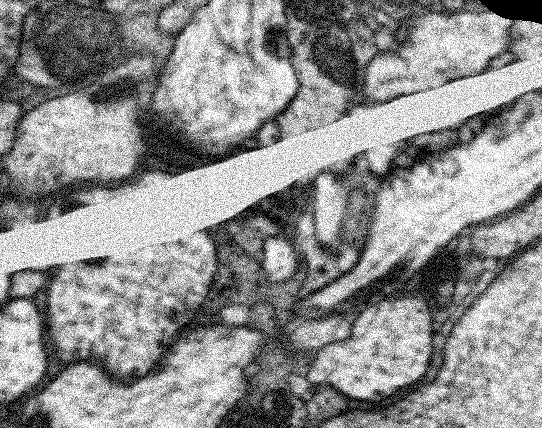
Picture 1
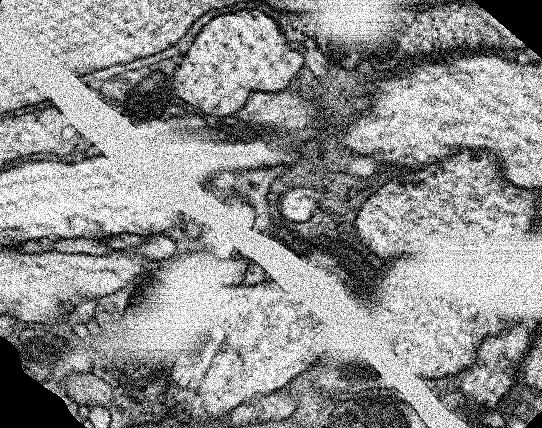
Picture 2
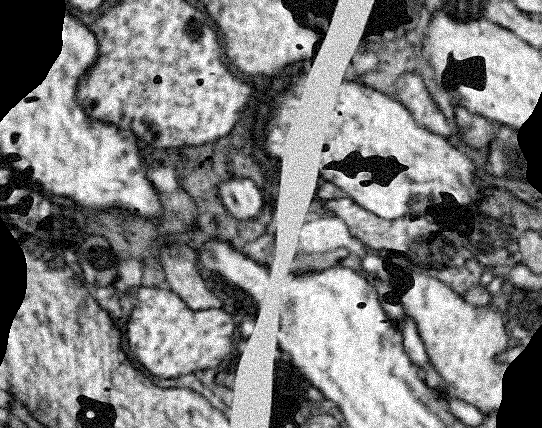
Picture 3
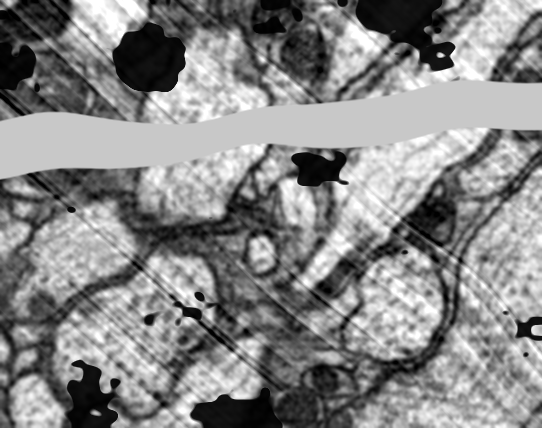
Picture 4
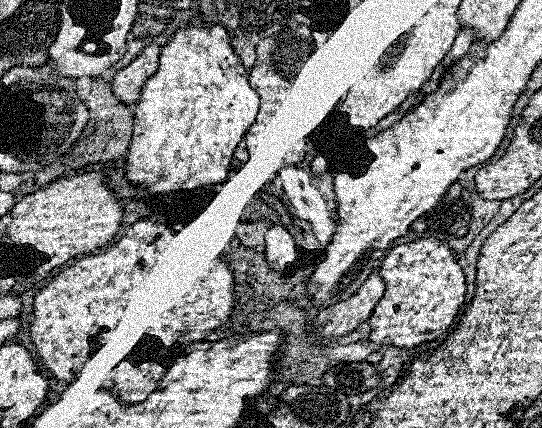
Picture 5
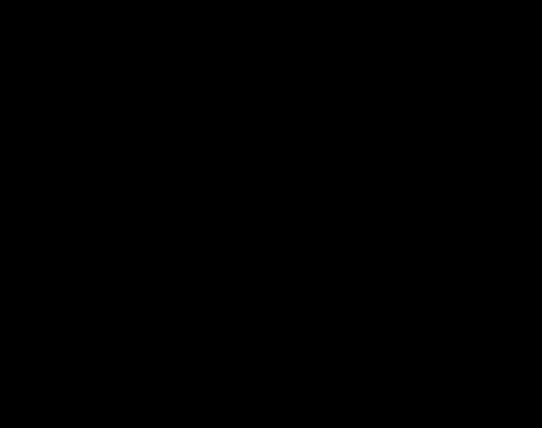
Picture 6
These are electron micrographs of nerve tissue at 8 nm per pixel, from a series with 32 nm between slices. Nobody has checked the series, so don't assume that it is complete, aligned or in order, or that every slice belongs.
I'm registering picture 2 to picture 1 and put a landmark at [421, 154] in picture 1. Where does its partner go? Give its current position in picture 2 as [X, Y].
[107, 239]

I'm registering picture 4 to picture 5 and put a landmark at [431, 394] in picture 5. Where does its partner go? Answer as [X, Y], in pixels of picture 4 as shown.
[405, 415]

